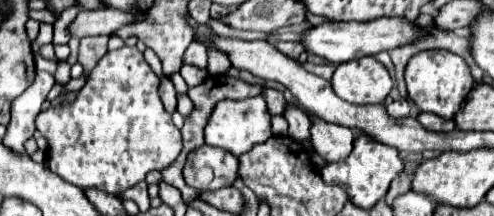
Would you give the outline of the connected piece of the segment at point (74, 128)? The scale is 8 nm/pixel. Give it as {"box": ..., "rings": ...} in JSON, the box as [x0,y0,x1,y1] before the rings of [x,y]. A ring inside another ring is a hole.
{"box":[36,47,182,197],"rings":[[[138,47],[108,51],[72,103],[38,113],[36,129],[48,141],[48,169],[82,191],[94,187],[118,197],[144,181],[148,171],[170,165],[182,149],[182,139],[158,97],[158,83]]]}

